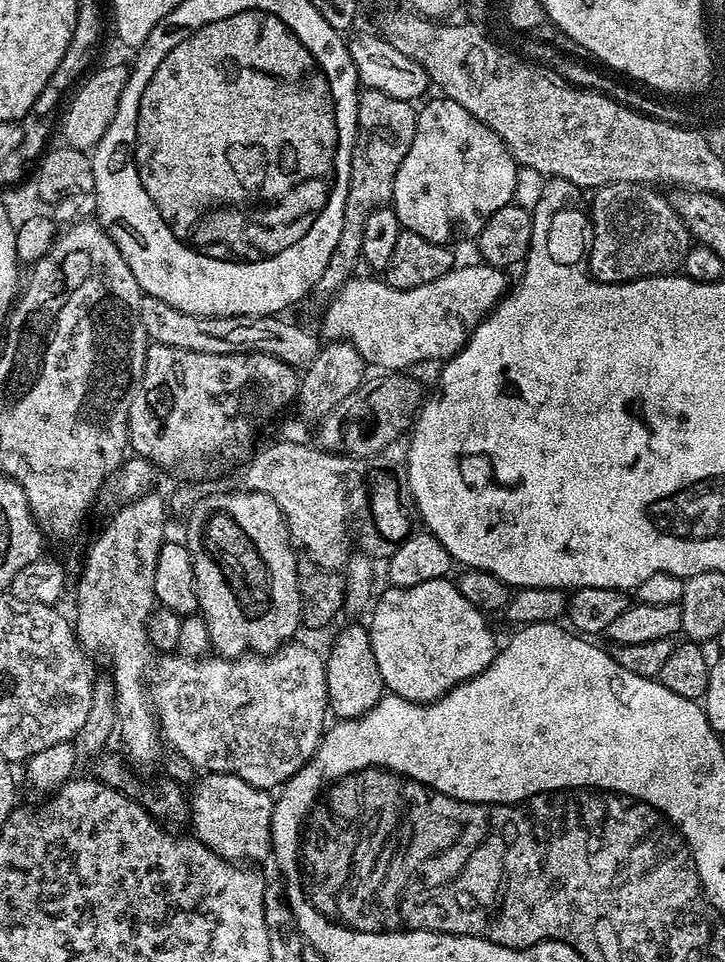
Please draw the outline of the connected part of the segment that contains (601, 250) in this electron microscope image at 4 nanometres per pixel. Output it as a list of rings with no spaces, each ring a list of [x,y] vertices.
[[[614,182],[595,189],[590,200],[590,247],[586,252],[586,267],[593,280],[601,284],[625,284],[647,276],[667,276],[683,269],[690,247],[688,228],[672,209],[671,199],[659,196],[655,187],[647,184]]]

